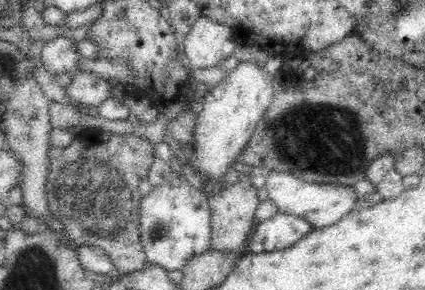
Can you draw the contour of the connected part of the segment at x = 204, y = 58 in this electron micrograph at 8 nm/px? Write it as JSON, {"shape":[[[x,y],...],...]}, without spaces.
{"shape":[[[201,17],[185,37],[181,54],[188,69],[211,68],[231,56],[239,44],[229,26]]]}

